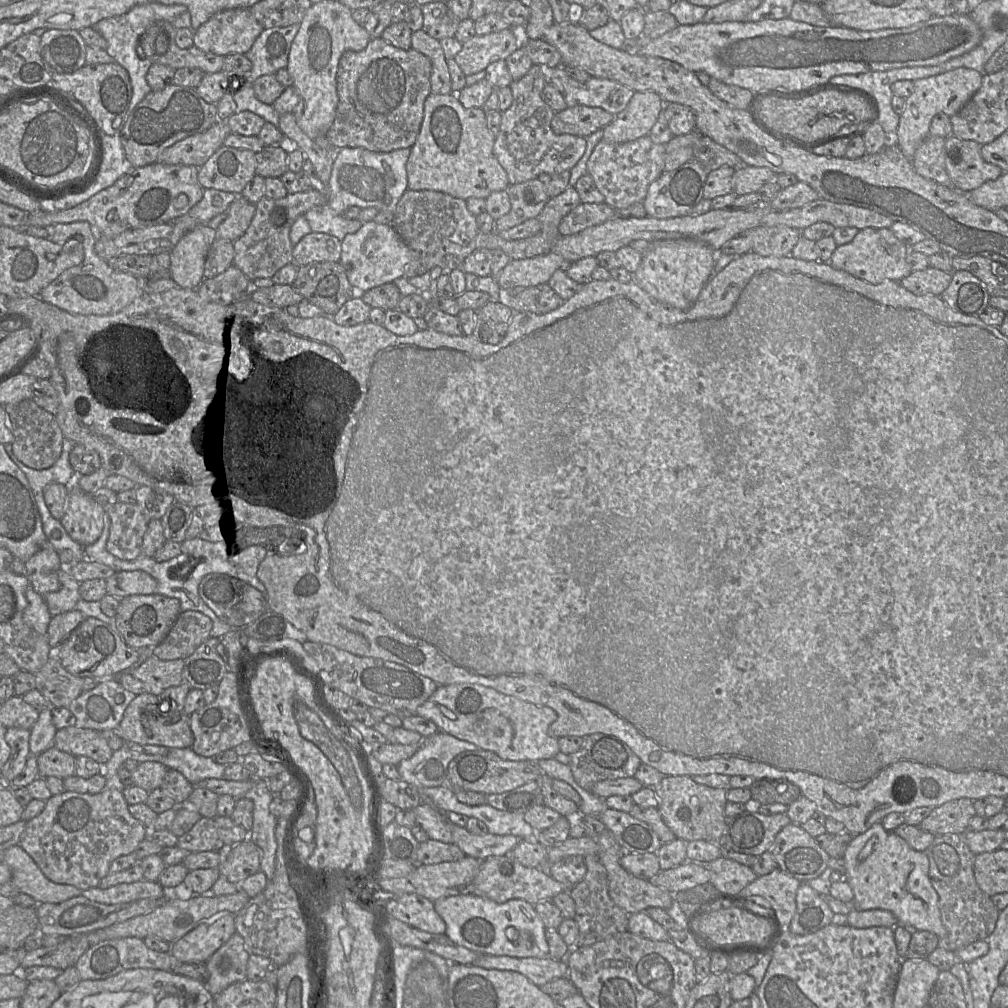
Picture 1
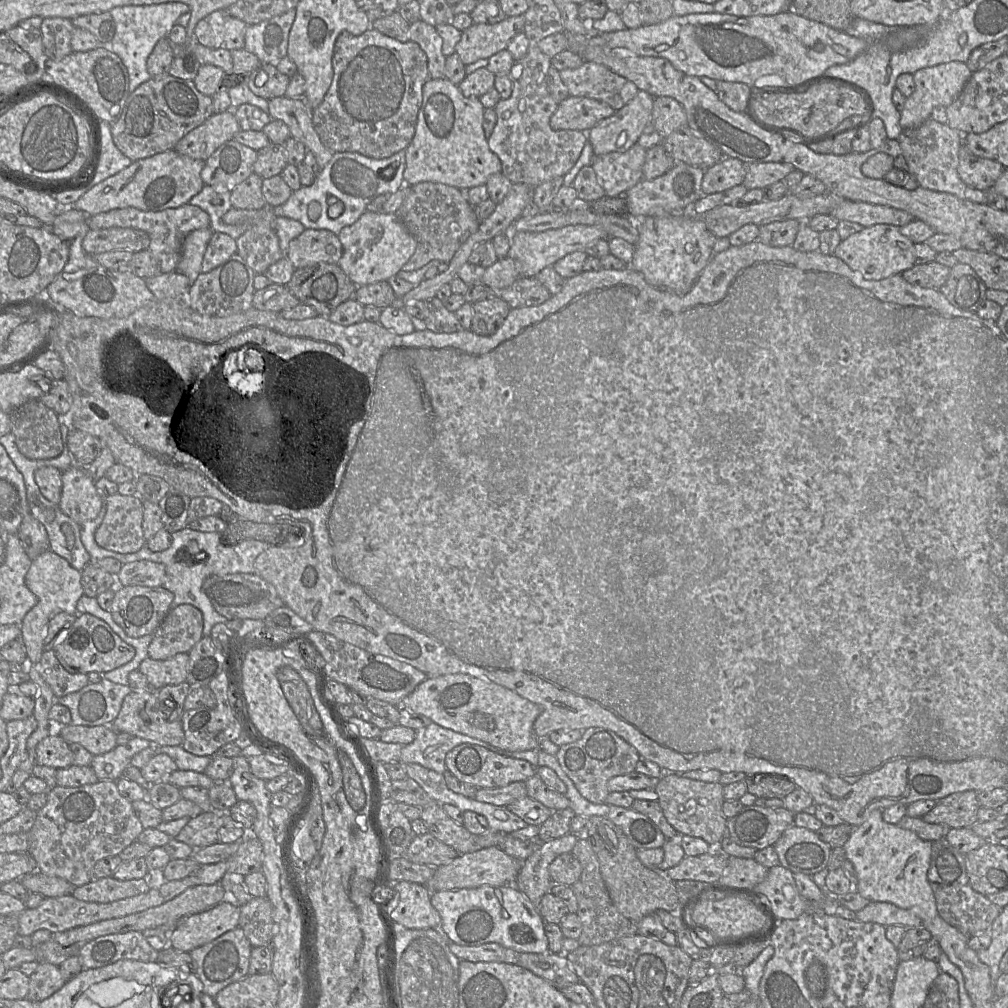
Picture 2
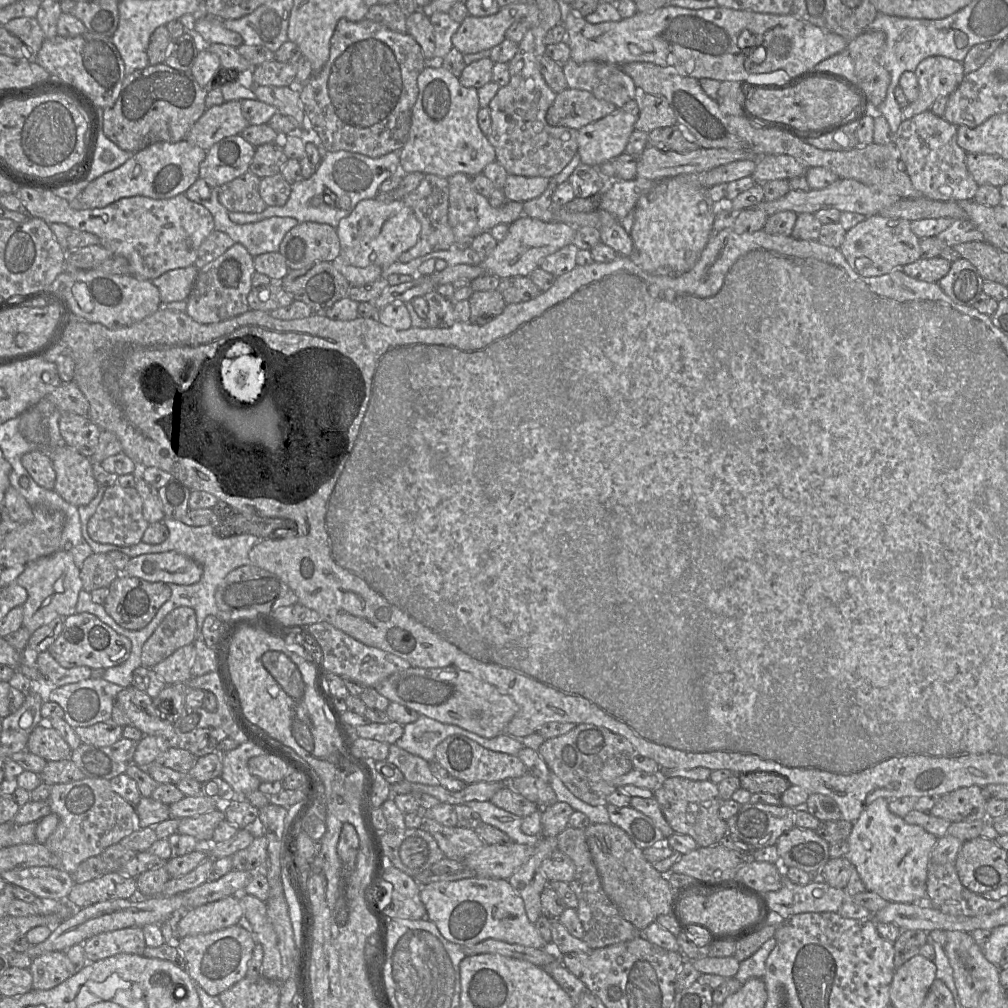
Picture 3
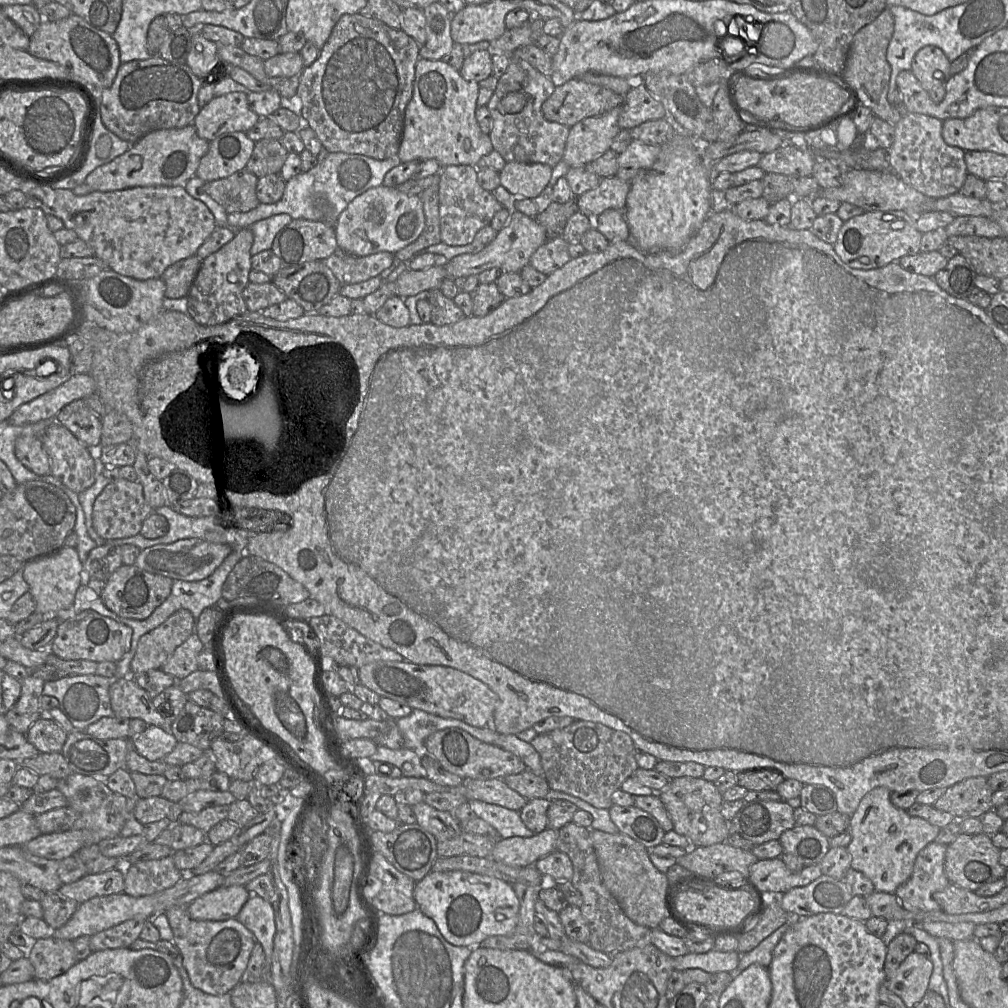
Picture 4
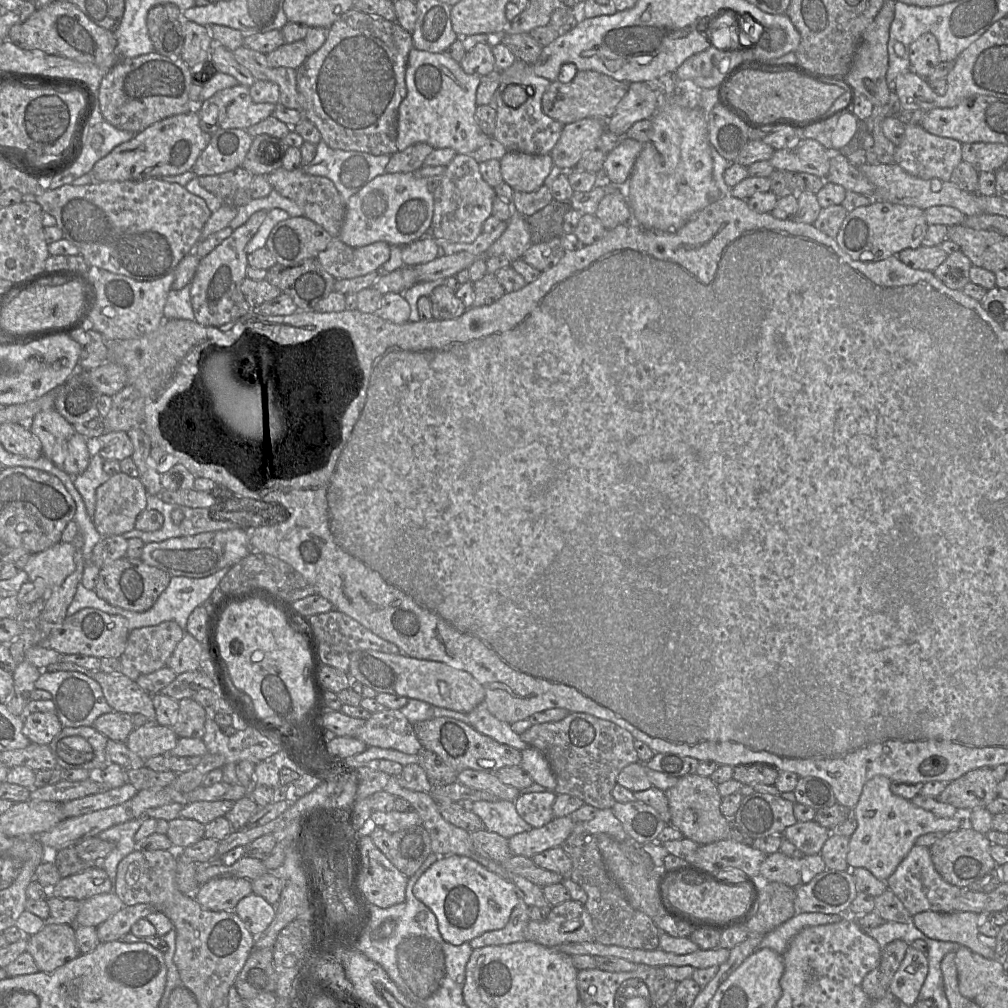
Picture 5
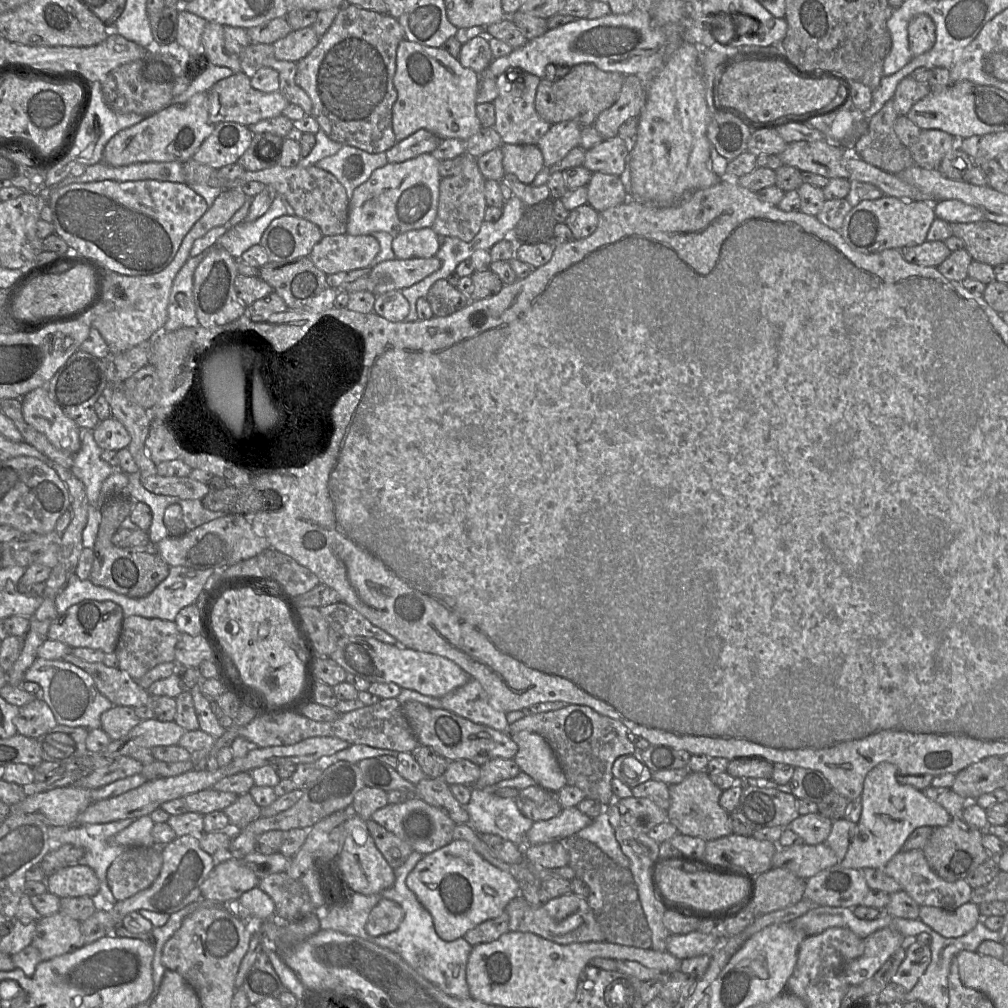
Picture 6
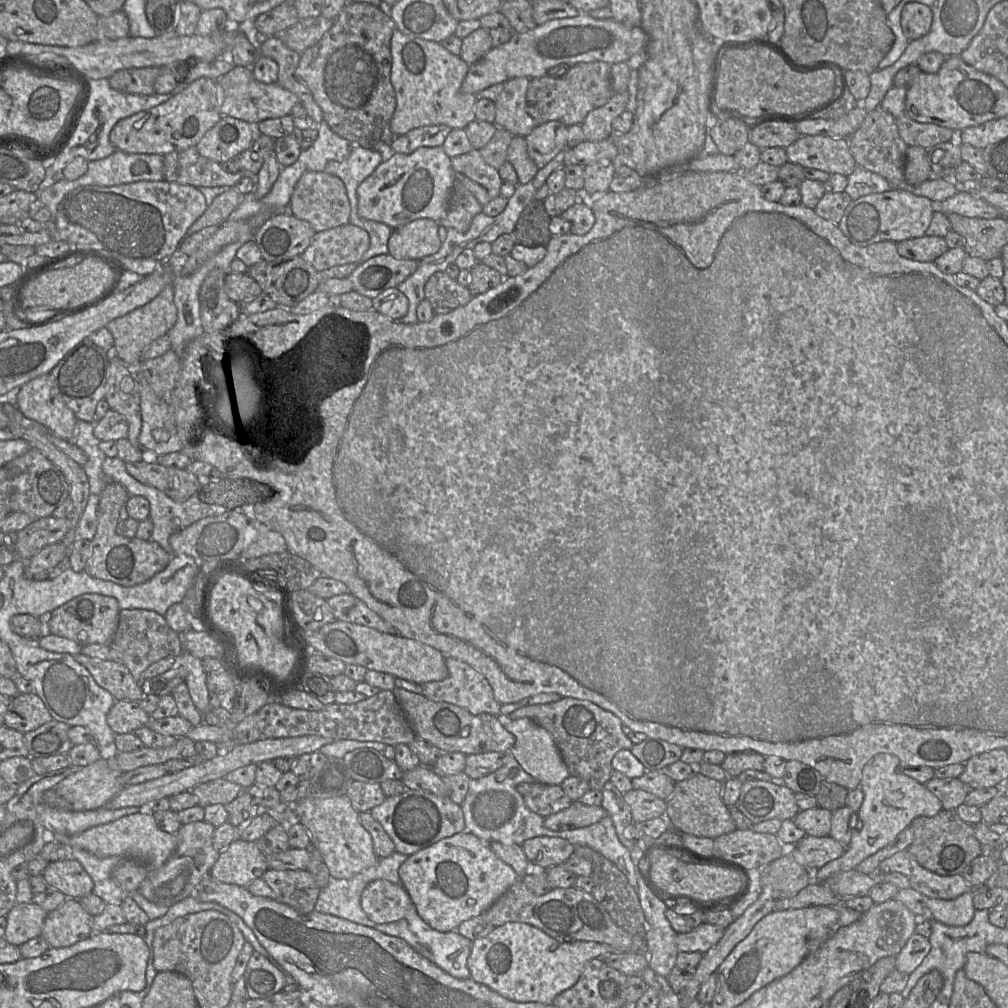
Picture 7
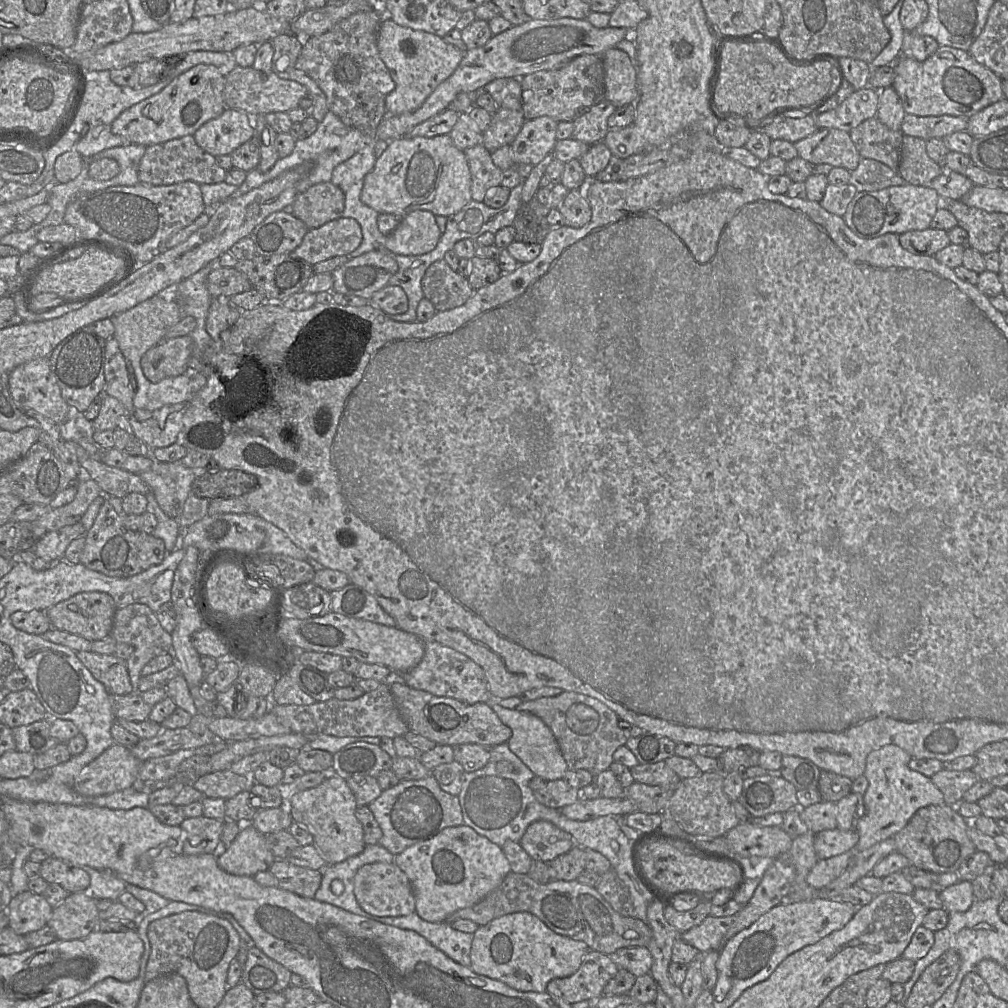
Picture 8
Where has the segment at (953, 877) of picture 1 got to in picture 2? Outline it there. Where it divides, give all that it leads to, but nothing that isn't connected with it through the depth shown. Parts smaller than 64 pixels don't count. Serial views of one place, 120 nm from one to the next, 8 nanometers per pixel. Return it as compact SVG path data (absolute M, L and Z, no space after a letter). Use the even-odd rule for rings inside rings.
M944 837L932 842L928 880L935 896L937 911L945 922L967 937L990 931L1002 908L971 887L965 866L965 855L952 847Z

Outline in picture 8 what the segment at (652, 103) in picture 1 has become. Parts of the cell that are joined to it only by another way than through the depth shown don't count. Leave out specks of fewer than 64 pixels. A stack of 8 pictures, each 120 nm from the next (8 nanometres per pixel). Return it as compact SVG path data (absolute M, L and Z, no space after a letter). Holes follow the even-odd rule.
M546 116L524 122L519 133L509 145L515 165L537 165L551 158L557 142L556 129L558 122Z

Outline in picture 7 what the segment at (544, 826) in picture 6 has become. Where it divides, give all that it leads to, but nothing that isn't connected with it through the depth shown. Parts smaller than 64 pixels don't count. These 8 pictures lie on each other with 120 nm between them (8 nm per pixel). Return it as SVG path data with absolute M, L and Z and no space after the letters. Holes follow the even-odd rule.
M578 800L570 807L545 817L544 825L553 831L572 830L592 825L607 815L602 805L586 805Z

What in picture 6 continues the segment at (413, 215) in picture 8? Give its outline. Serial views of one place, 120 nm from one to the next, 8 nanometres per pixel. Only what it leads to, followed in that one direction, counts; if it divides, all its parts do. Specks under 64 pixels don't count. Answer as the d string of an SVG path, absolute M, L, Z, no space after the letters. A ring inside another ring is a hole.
M432 228L411 230L393 238L396 259L432 258L440 249L438 235Z

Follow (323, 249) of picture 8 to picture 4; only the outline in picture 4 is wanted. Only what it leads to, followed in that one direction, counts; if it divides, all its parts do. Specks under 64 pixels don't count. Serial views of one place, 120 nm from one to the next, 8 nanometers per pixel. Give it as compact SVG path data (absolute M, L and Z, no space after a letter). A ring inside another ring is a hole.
M337 248L331 256L322 261L345 286L378 276L392 264L393 260L394 254L390 252L358 257Z

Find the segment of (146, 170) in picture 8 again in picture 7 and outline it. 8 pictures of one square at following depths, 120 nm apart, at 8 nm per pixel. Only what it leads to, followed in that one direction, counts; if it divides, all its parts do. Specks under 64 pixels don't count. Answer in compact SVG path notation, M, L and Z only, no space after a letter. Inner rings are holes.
M191 146L191 147L188 147L186 149L183 149L183 150L175 150L175 151L172 151L166 155L163 156L163 163L164 163L164 166L163 166L163 175L164 175L164 180L166 181L169 181L169 182L177 182L181 185L190 185L190 186L194 186L194 187L217 187L217 186L224 186L224 187L234 187L243 177L244 175L256 175L256 174L246 174L245 171L238 171L236 173L229 173L229 172L226 172L224 171L220 164L218 162L215 162L209 158L206 158L206 157L203 157L199 154L196 146Z

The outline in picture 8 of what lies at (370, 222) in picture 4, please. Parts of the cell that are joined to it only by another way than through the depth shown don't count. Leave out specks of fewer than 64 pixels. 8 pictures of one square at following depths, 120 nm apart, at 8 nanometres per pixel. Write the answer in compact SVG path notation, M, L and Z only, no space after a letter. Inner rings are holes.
M449 134L431 138L401 137L389 142L386 150L377 158L374 168L365 176L361 201L378 213L405 217L408 213L424 210L434 215L451 216L458 213L471 198L471 174L464 151L458 149Z

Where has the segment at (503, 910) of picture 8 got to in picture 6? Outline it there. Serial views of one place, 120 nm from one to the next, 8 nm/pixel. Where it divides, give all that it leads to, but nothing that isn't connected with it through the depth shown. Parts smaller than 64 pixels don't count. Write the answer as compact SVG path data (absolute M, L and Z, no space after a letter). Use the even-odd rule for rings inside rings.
M573 892L552 898L538 908L530 905L520 894L507 904L504 912L510 918L510 931L530 932L558 944L605 941L605 936L587 899Z

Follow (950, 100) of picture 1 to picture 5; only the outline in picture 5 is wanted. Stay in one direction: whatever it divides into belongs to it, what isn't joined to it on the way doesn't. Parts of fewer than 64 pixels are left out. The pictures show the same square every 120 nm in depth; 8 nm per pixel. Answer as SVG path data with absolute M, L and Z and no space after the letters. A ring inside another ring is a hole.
M924 33L910 45L910 70L926 79L940 64L939 43L932 33Z

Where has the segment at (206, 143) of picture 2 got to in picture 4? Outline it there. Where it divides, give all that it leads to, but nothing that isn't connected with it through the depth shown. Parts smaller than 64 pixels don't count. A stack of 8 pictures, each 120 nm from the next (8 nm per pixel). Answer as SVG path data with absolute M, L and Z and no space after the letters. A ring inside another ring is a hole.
M230 92L213 97L200 108L193 125L198 136L208 142L228 132L246 132L261 118L250 110L247 94Z

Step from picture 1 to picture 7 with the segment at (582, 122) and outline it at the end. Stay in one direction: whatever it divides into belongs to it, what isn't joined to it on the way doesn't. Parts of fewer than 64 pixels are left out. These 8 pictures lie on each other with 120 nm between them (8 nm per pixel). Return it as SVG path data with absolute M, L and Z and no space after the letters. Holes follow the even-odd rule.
M602 62L578 63L560 77L543 76L529 81L526 111L537 125L559 121L567 126L581 125L594 109L605 105L615 94L611 84L611 65Z

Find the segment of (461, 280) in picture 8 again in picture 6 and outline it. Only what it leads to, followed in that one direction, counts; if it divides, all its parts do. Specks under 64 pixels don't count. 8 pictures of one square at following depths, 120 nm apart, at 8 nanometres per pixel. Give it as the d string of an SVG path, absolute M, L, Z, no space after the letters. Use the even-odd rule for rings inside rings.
M446 279L437 280L429 289L426 299L436 317L449 316L471 301Z

